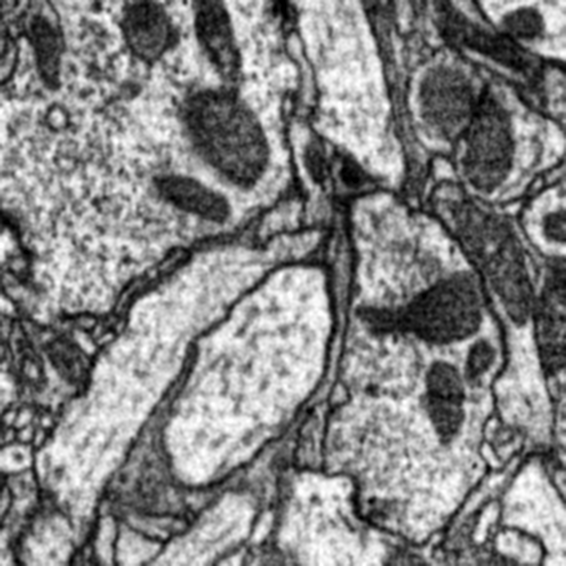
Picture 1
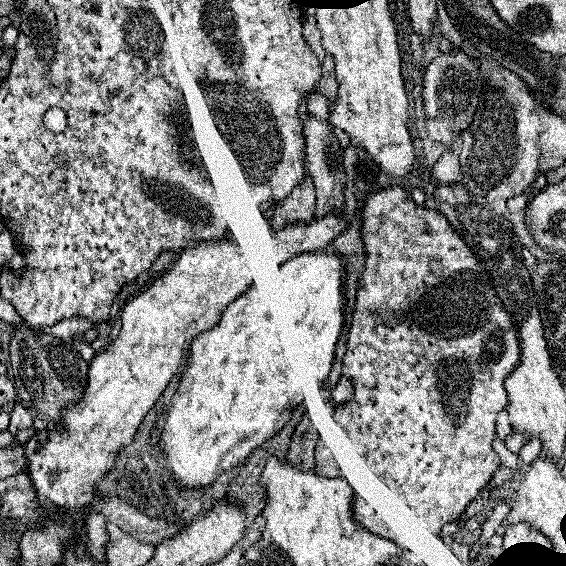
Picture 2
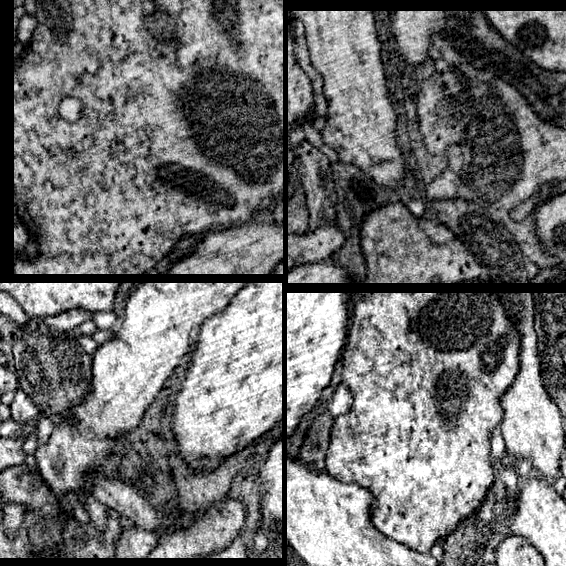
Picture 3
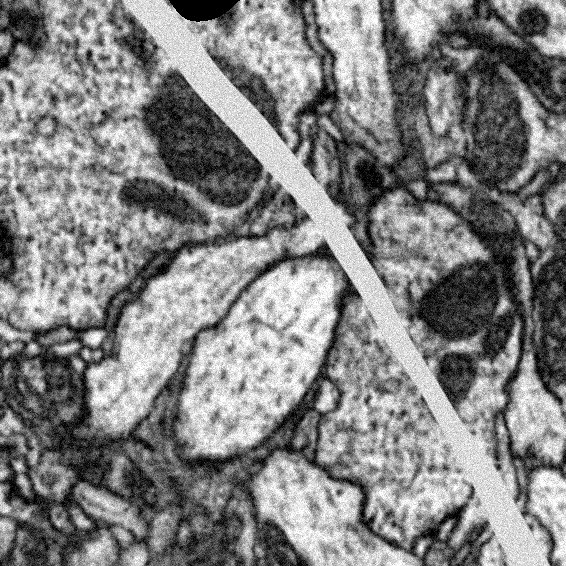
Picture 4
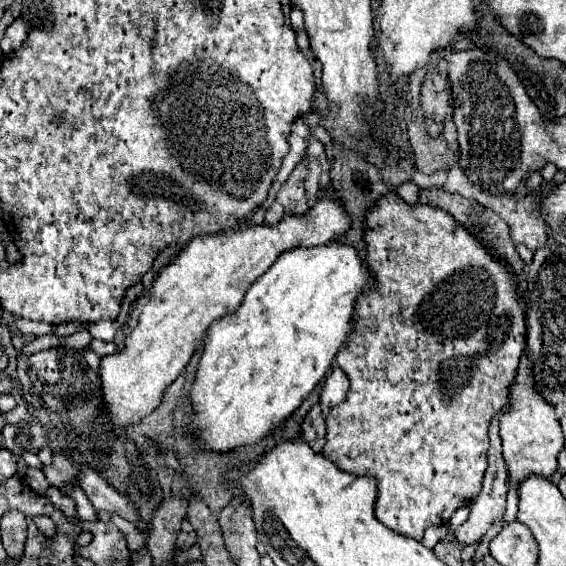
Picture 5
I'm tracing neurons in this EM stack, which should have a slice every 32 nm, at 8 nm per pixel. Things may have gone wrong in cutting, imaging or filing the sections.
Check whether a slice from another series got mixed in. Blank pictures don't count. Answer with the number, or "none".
none

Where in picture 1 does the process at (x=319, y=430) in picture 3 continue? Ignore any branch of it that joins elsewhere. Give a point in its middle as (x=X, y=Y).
(x=310, y=455)

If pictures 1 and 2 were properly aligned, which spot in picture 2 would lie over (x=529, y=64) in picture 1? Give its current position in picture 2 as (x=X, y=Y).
(x=537, y=60)

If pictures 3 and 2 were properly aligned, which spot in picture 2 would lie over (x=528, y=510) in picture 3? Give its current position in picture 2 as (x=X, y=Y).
(x=534, y=495)

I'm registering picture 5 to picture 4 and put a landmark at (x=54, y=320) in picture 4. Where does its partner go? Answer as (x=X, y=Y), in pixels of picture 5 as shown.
(x=67, y=311)

